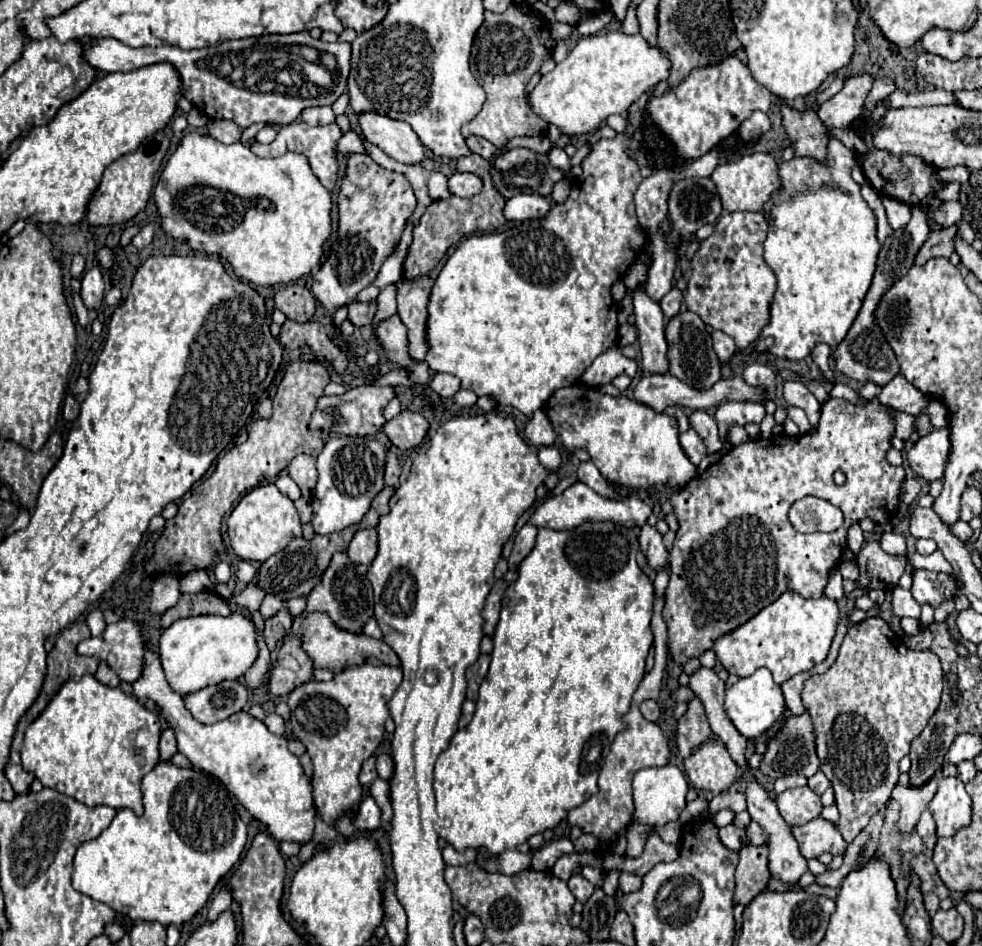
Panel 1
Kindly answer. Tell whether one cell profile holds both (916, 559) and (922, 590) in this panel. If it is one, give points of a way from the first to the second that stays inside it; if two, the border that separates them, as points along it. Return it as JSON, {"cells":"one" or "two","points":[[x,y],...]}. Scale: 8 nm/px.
{"cells":"two","points":[[915,569],[926,569],[929,571],[940,572],[940,574],[947,574],[952,580],[954,580],[954,584],[956,584],[958,592]]}

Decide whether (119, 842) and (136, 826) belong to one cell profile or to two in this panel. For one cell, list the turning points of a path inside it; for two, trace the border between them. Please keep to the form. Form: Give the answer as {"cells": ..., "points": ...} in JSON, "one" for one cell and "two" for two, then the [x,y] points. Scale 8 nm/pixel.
{"cells":"one","points":[[127,833]]}

